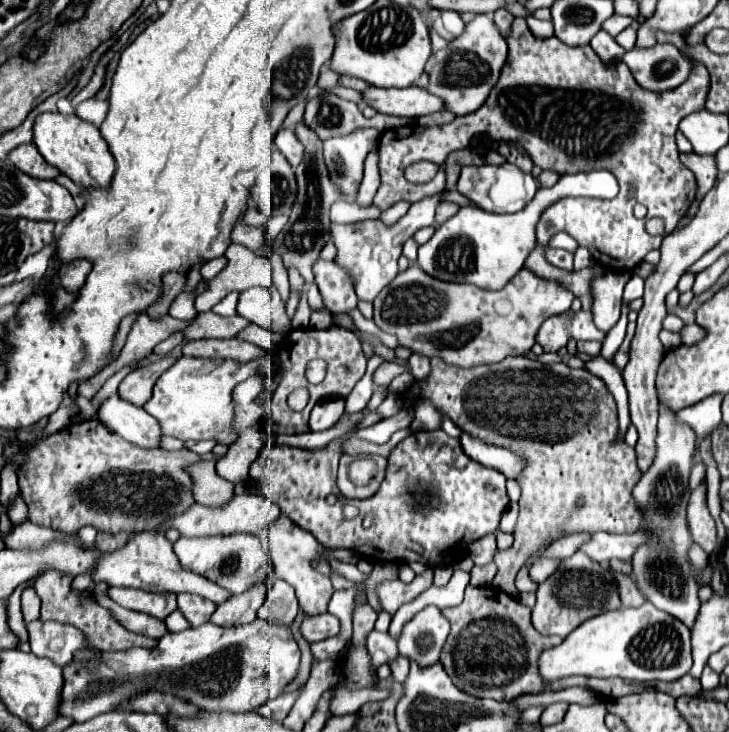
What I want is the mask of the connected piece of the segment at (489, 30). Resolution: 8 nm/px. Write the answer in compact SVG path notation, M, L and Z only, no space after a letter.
M475 15L457 39L453 39L445 49L433 53L433 59L435 63L429 71L429 83L425 89L443 99L445 111L451 111L457 117L469 115L485 103L489 91L497 83L507 59L507 43L491 15Z

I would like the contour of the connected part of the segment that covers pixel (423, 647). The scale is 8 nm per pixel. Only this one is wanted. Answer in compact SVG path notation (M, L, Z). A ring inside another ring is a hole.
M425 607L405 623L397 647L403 657L415 661L419 667L429 667L439 661L447 635L449 621L437 607Z

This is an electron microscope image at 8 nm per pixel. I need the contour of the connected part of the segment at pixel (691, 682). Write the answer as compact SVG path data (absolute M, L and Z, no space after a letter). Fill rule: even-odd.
M685 675L683 679L677 679L673 683L665 683L665 693L669 693L675 699L681 697L681 695L697 697L697 695L701 695L701 683L699 683L699 679L693 679L691 675Z

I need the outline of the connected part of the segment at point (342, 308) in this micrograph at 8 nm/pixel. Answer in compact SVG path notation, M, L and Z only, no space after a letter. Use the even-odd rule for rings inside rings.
M319 261L313 267L315 283L323 295L325 307L335 313L347 313L357 307L357 295L347 271L341 271L333 261Z

